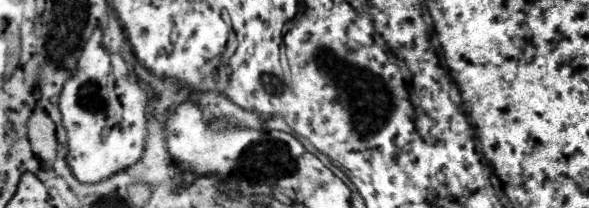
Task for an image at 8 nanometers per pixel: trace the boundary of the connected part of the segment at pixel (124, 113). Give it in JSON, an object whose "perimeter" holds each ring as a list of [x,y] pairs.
{"perimeter":[[[96,27],[78,59],[76,73],[66,81],[60,95],[62,123],[68,131],[66,161],[78,181],[104,181],[142,157],[146,143],[146,117],[152,111],[150,99],[152,97],[144,83],[130,77],[122,59],[120,69],[116,67],[112,53],[102,45],[102,29]]]}

